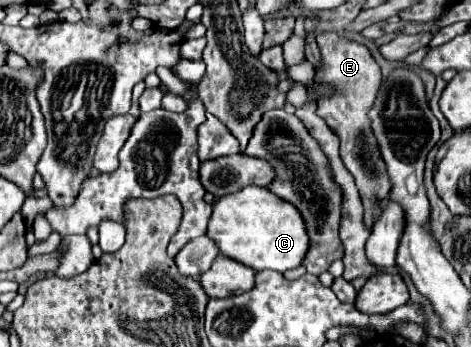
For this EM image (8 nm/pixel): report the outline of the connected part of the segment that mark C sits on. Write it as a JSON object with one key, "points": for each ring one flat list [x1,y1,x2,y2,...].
{"points":[[249,185,249,187,241,189,239,193,231,193,231,195,215,199,207,235,219,245,223,255,227,255,247,267,253,267,255,271,273,269,273,271,285,273,287,269,295,269,303,263,307,249,309,249,309,235,307,235,307,227,305,227,305,221,303,221,299,209,295,205,291,205,289,201,271,193,267,187,259,187,259,185]]}

